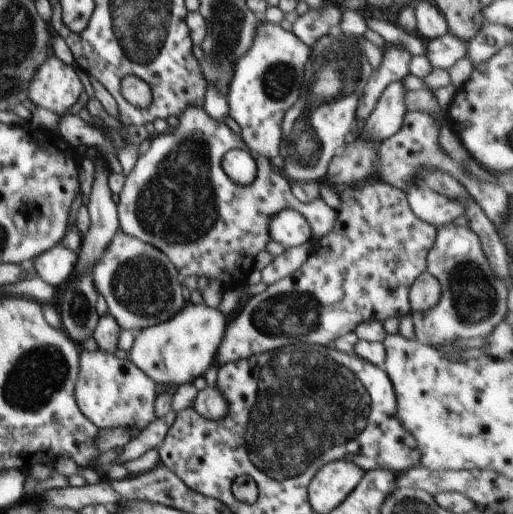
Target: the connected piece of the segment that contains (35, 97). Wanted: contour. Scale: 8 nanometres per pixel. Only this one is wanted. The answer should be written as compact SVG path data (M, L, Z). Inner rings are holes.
M49 54L33 74L27 88L27 98L38 107L62 116L77 103L83 89L75 68Z

